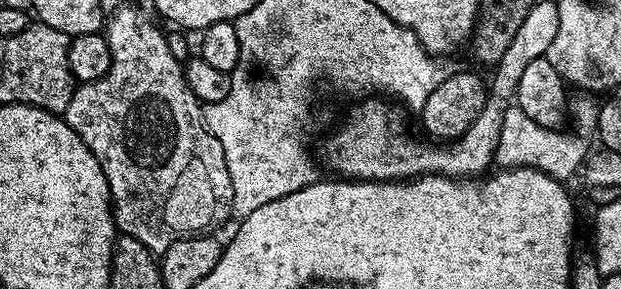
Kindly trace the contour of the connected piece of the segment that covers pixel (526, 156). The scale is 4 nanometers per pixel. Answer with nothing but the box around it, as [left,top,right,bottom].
[494,97,601,182]

